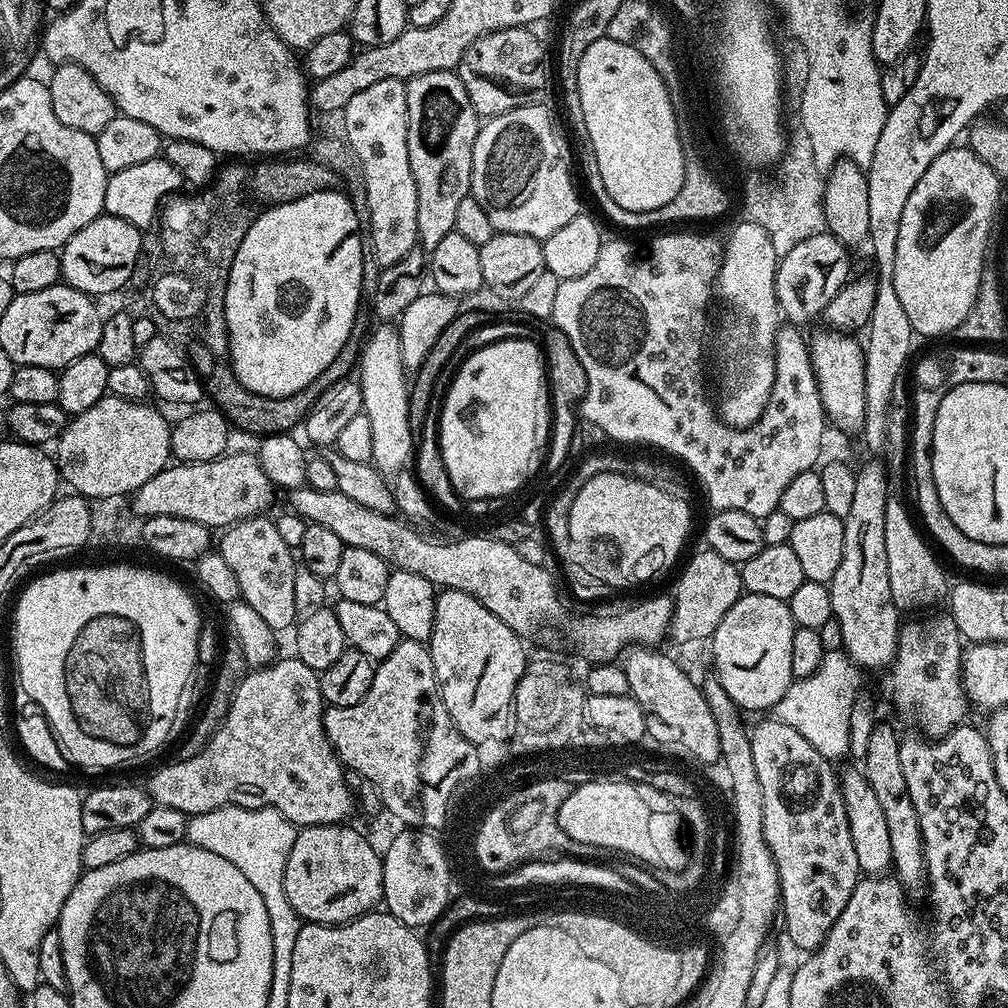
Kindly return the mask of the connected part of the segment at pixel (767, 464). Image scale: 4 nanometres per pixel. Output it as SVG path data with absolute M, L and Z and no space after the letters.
M668 232L665 236L654 237L649 242L648 248L639 248L638 245L631 244L628 240L605 239L598 250L598 262L594 262L594 266L590 266L590 270L586 270L582 278L560 281L558 294L554 297L551 323L558 330L562 330L562 334L566 334L570 346L574 346L574 354L578 354L579 371L582 373L584 383L578 408L587 423L594 428L599 428L605 437L609 436L612 440L621 440L624 444L649 444L652 448L661 448L662 451L669 452L669 454L664 453L669 457L677 456L677 458L672 458L679 461L692 476L696 475L697 482L704 487L704 496L708 499L709 509L717 512L742 510L742 514L763 518L779 509L782 490L786 490L786 486L790 486L790 482L798 474L811 472L821 463L820 447L824 444L826 417L822 398L818 394L816 375L808 358L808 345L805 337L800 337L801 329L796 326L784 326L777 331L774 384L770 390L770 398L756 422L749 425L748 428L731 428L720 419L713 401L711 399L708 401L708 396L704 393L704 327L708 324L708 303L711 302L712 296L714 300L716 272L720 269L721 255L721 241L719 239L716 241L712 236L703 236L700 232Z

